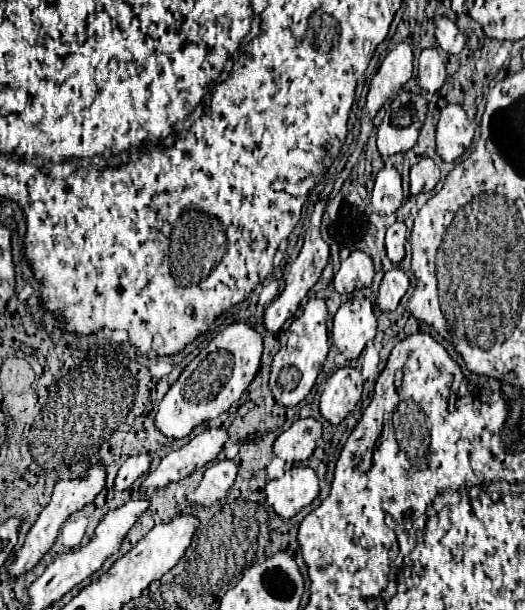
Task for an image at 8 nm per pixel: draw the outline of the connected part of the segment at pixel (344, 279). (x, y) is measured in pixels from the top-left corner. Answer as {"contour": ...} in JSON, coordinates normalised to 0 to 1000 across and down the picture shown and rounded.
{"contour":[[[670,411],[659,428],[651,428],[648,444],[636,451],[636,470],[646,482],[670,480],[667,467],[678,474],[701,470],[712,457],[712,434],[709,425],[690,411]]]}

